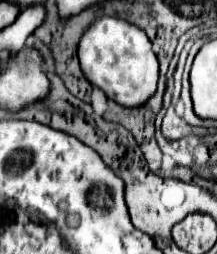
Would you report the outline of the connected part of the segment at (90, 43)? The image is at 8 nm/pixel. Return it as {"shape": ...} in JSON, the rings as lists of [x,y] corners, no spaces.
{"shape":[[[98,18],[82,36],[78,44],[78,58],[84,78],[98,86],[110,100],[120,102],[120,106],[144,106],[144,102],[156,94],[158,60],[152,50],[152,42],[140,28],[120,18]]]}

